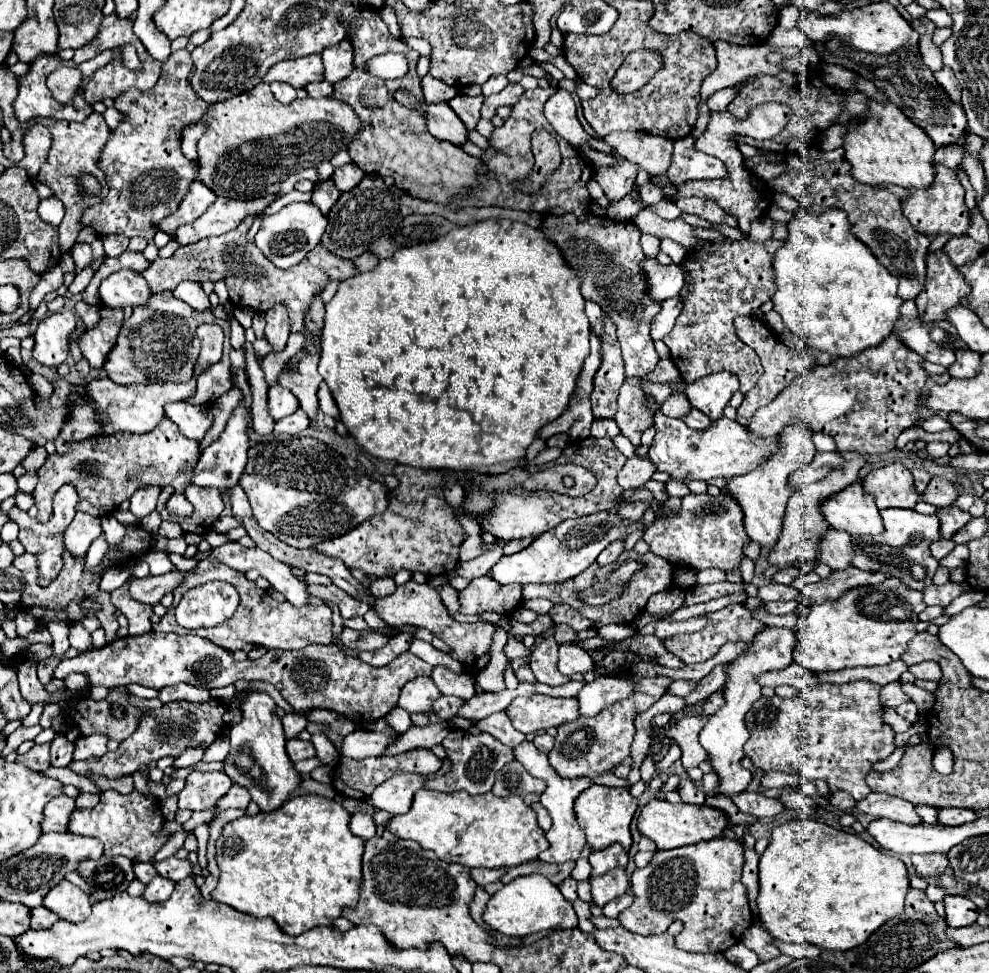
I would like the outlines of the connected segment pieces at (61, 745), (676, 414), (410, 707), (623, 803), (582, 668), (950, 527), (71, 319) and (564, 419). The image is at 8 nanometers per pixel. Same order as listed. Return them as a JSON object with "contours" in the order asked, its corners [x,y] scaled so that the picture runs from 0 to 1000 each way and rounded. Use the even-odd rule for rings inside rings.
{"contours":[[[[58,754],[52,763],[52,787],[66,789],[74,781],[74,769],[74,763],[70,763],[64,754]]],[[[680,405],[680,407],[676,407],[676,409],[670,413],[670,423],[672,423],[674,428],[678,428],[678,430],[689,430],[689,428],[693,428],[693,425],[697,423],[697,419],[699,419],[699,415],[697,415],[697,411],[695,411],[693,405]]],[[[434,695],[432,697],[420,697],[407,705],[405,715],[403,715],[403,728],[412,730],[414,734],[434,732],[436,724],[444,715],[446,715],[446,711]]],[[[598,808],[581,824],[581,837],[585,841],[596,869],[604,876],[618,867],[628,867],[634,876],[638,874],[638,841],[644,832],[644,822],[636,816],[636,810],[616,810],[616,808]]],[[[567,662],[565,664],[565,689],[567,693],[592,693],[594,689],[600,687],[600,676],[596,674],[594,668],[589,668],[583,662]]],[[[964,520],[949,522],[947,528],[949,528],[949,534],[951,534],[951,551],[958,553],[958,555],[962,555],[964,549],[968,549],[982,534],[980,526],[964,522]]],[[[62,319],[39,331],[33,347],[33,368],[43,376],[60,376],[70,366],[70,347],[78,339],[78,325],[72,319]]],[[[598,343],[598,364],[592,368],[589,384],[583,391],[583,399],[577,407],[575,419],[563,432],[549,438],[549,442],[545,444],[547,450],[553,452],[559,446],[571,444],[579,452],[589,452],[598,446],[598,434],[602,432],[602,430],[598,430],[598,397],[600,397],[602,380],[606,380],[608,368],[610,368],[608,347]]]]}

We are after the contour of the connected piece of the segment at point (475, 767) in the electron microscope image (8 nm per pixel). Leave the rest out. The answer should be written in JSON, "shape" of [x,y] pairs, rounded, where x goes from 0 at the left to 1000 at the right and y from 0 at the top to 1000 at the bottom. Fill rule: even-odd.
{"shape":[[[458,752],[454,758],[448,761],[448,769],[452,771],[454,781],[458,783],[456,793],[452,793],[446,800],[436,800],[430,806],[430,810],[442,812],[442,814],[462,814],[462,812],[470,812],[474,816],[496,814],[501,795],[515,781],[519,781],[519,771],[515,767],[511,767],[509,763],[505,763],[503,758],[498,758],[496,754],[492,754],[492,752],[486,752],[482,756],[474,756],[472,752]]]}

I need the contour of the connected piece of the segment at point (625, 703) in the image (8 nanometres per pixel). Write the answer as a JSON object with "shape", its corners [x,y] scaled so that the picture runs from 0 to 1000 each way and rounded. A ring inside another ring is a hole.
{"shape":[[[626,691],[624,695],[630,697],[640,697],[644,699],[648,705],[648,711],[628,719],[624,724],[620,724],[618,728],[606,732],[604,736],[598,738],[583,738],[579,742],[571,742],[567,744],[563,750],[563,758],[561,758],[561,767],[555,773],[555,783],[557,787],[569,798],[569,800],[583,800],[583,798],[602,798],[602,795],[610,795],[622,787],[626,787],[636,775],[638,775],[638,765],[642,758],[642,734],[656,730],[674,709],[674,705],[678,703],[678,697],[644,697],[640,691]]]}

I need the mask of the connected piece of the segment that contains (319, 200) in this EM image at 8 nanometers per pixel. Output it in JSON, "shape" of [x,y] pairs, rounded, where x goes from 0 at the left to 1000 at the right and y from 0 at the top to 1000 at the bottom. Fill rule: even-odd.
{"shape":[[[329,187],[321,195],[316,195],[316,210],[321,210],[327,220],[333,220],[335,212],[339,212],[339,208],[343,206],[343,199],[345,197],[339,193],[337,187]]]}

